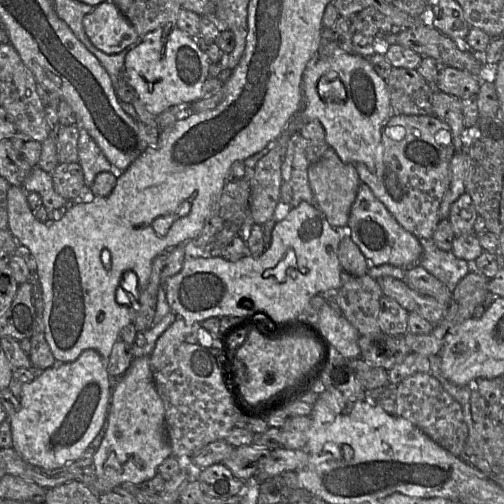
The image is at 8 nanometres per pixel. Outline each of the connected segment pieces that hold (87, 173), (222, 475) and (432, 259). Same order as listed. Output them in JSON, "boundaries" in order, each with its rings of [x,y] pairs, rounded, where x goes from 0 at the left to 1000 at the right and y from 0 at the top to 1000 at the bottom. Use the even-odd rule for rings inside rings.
{"boundaries":[[[[163,252],[157,254],[155,325],[161,329],[167,361],[179,371],[198,341],[224,341],[226,331],[204,306],[202,298]]],[[[444,919],[391,933],[389,948],[405,980],[433,990],[450,990],[470,982],[484,958],[466,946]]],[[[859,474],[831,478],[839,494],[831,524],[895,577],[938,536],[938,520],[907,512],[897,498],[875,496]]]]}

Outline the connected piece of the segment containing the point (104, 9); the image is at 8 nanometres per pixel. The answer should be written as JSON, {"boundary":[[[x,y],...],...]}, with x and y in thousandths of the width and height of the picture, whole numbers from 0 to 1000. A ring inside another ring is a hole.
{"boundary":[[[222,2],[204,4],[165,36],[181,85],[210,107],[236,107],[278,75]]]}

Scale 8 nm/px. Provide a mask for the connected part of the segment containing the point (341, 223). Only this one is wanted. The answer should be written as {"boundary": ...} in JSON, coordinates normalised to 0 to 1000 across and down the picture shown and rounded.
{"boundary":[[[653,294],[641,310],[613,331],[611,355],[637,421],[663,452],[687,452],[696,411],[716,367],[712,347],[698,325],[690,325]]]}

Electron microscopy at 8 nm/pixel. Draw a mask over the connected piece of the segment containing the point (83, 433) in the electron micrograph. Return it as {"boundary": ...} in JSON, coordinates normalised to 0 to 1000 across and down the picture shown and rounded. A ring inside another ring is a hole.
{"boundary":[[[187,692],[165,696],[149,716],[75,738],[67,754],[42,764],[40,810],[14,829],[22,847],[24,889],[56,919],[93,931],[155,913],[210,839],[224,766],[210,712]]]}

